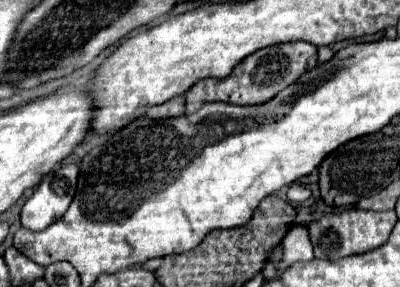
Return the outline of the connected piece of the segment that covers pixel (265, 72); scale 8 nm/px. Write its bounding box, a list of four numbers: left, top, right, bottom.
[187,42,317,114]

